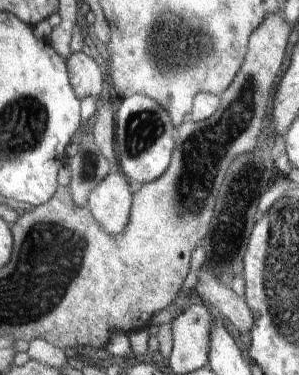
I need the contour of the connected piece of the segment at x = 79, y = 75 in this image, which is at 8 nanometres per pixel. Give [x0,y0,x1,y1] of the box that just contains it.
[67,52,107,97]

